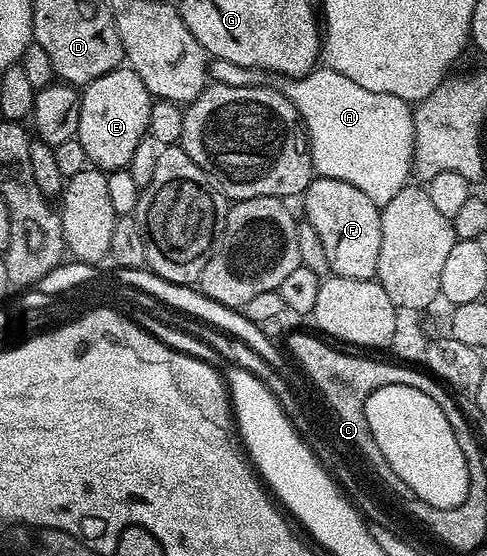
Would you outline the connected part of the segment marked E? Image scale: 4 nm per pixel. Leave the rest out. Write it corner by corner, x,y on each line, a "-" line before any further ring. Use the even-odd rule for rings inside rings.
122,67
107,71
107,75
99,75
99,79
80,90
80,95
76,138
83,143
83,151
87,151
89,165
102,171
128,169
135,149
147,137
154,103
147,87
143,87
143,79
139,79
135,70

